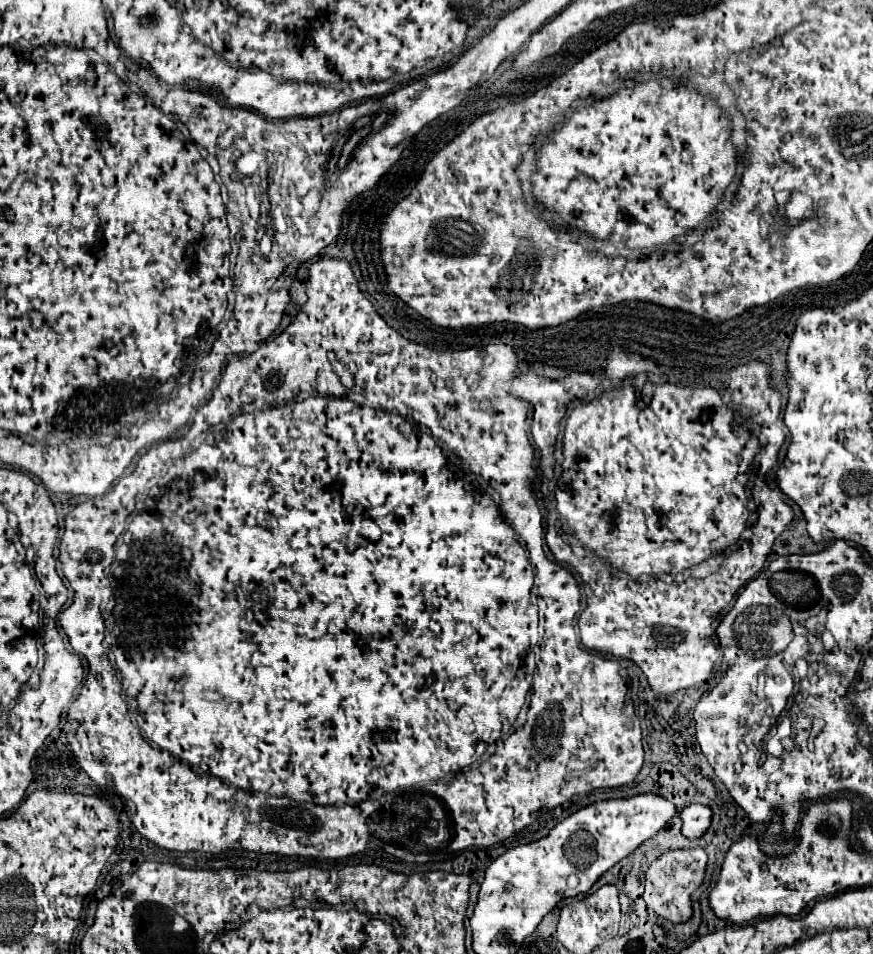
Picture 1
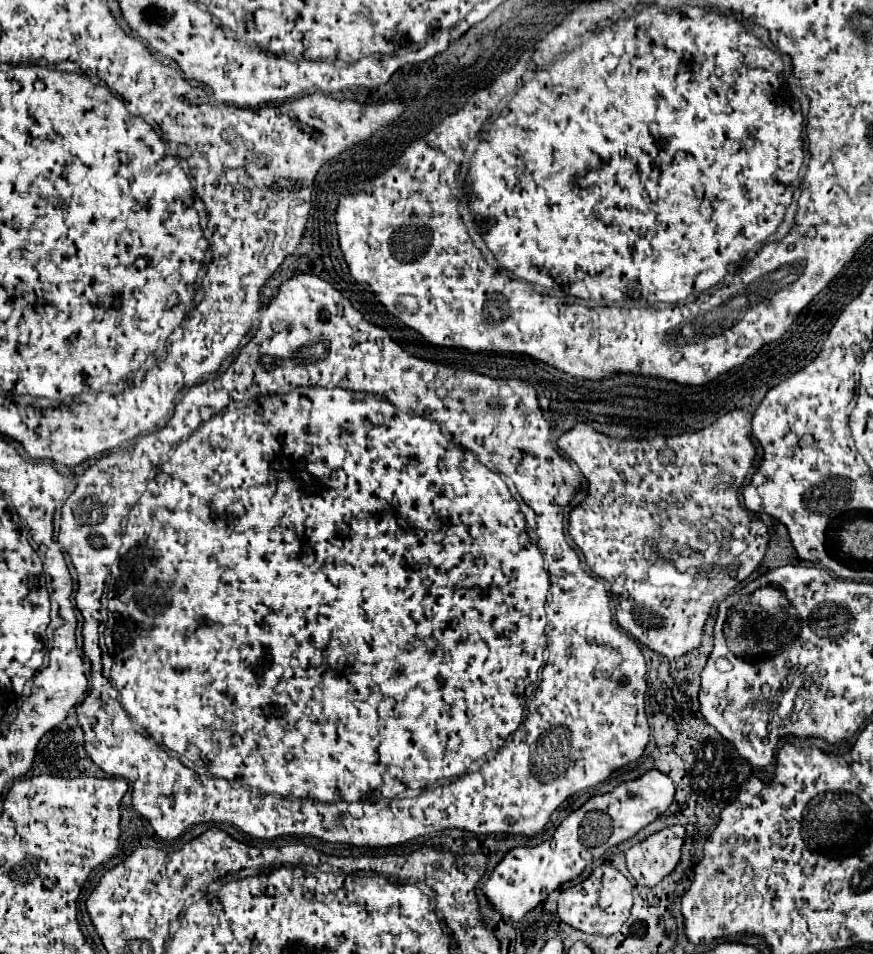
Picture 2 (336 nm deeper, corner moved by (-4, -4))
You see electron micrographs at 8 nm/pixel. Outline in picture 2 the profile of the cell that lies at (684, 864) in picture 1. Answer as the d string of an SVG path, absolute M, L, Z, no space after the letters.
M675 824L631 846L625 852L625 860L635 882L643 886L655 886L661 882L661 878L671 874L681 858L683 840L685 828Z

